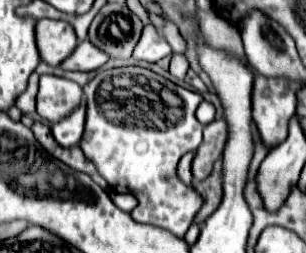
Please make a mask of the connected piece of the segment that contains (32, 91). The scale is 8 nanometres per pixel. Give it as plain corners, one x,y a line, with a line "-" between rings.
33,73
29,77
29,85
27,85
27,91
17,99
17,107
23,111
23,113
35,113
35,97
37,97
37,85
39,85
39,75

